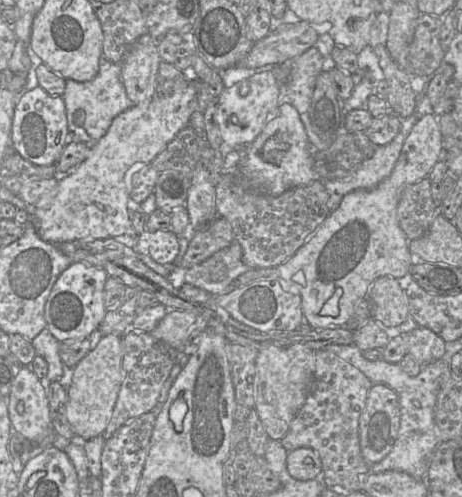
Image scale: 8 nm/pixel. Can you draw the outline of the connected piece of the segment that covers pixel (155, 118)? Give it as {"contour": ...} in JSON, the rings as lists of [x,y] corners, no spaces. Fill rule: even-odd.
{"contour":[[[196,81],[181,91],[134,105],[113,119],[107,133],[90,150],[89,157],[78,168],[61,179],[58,189],[35,204],[37,233],[48,243],[114,238],[131,226],[128,211],[130,198],[125,174],[135,163],[152,163],[175,136],[189,125],[197,109]]]}

